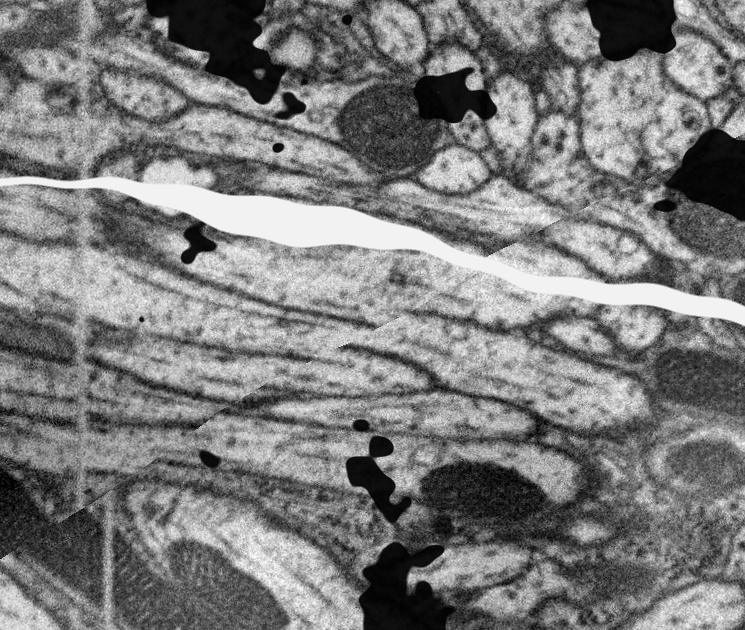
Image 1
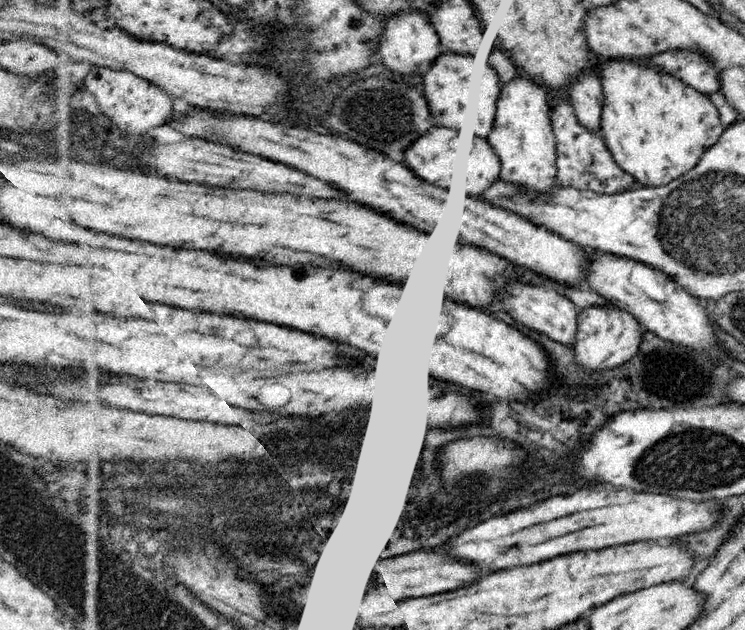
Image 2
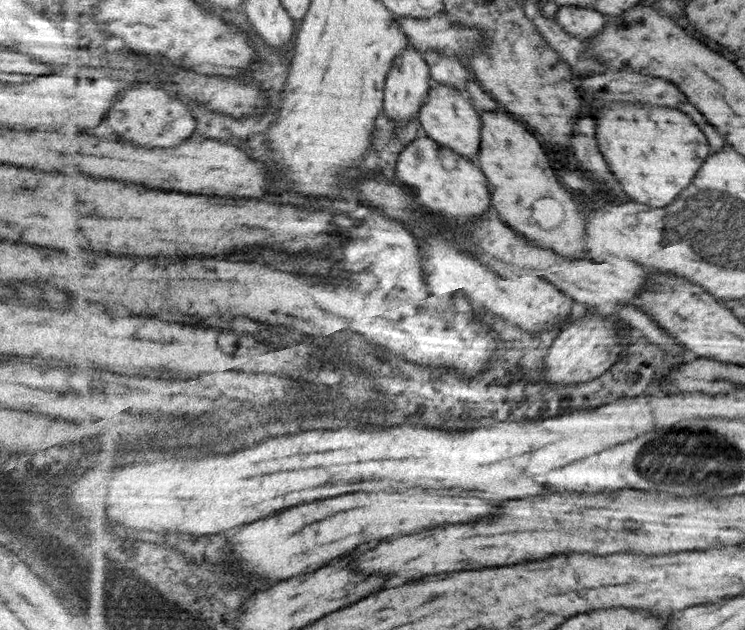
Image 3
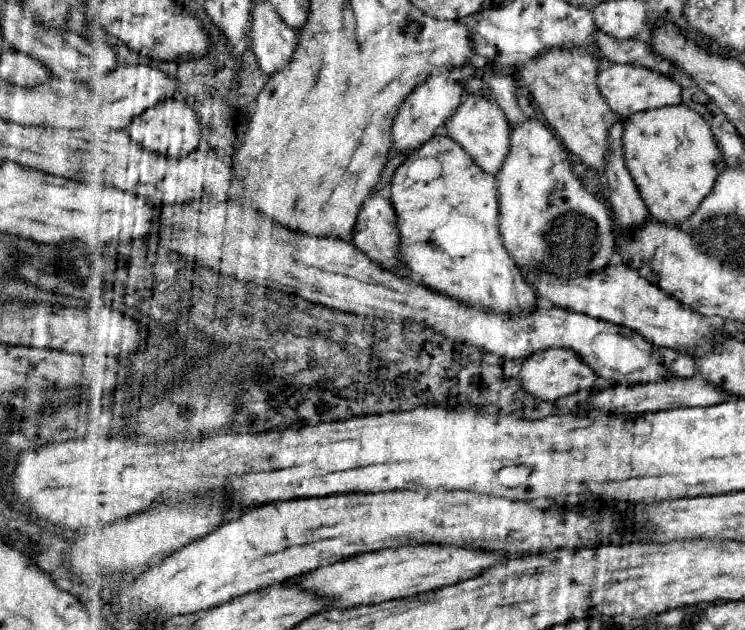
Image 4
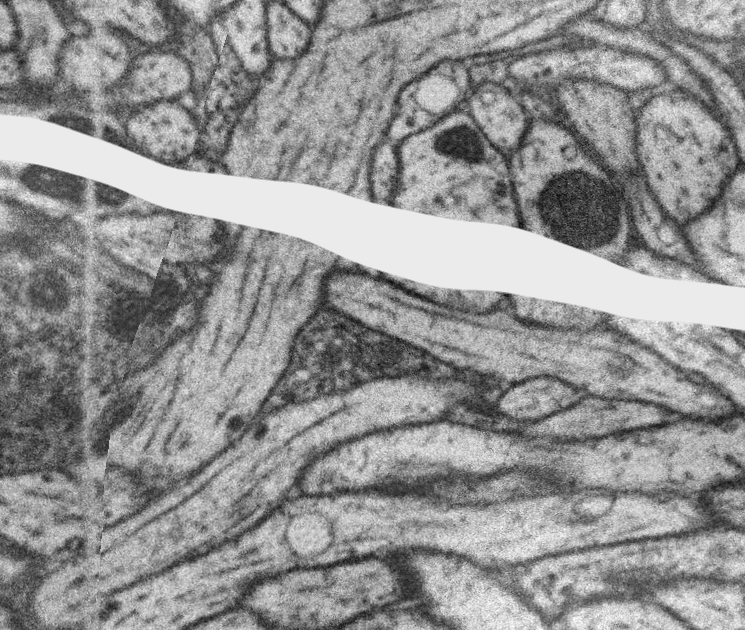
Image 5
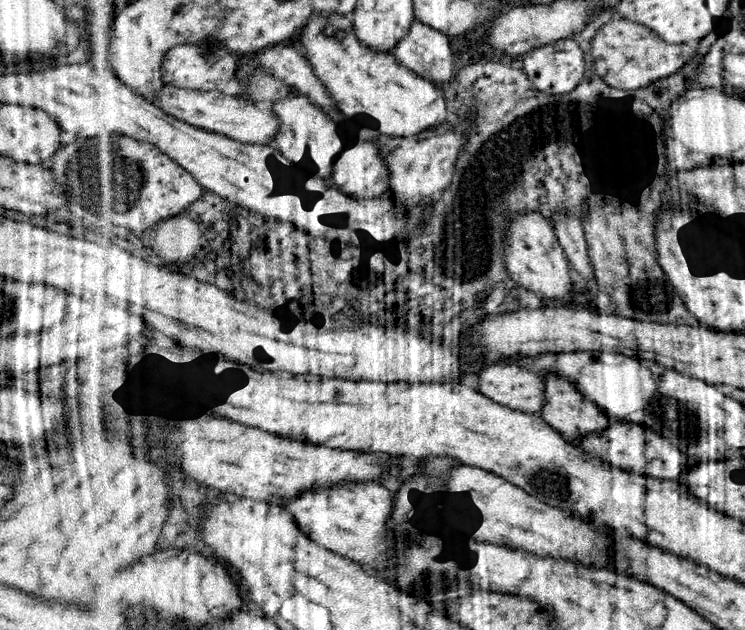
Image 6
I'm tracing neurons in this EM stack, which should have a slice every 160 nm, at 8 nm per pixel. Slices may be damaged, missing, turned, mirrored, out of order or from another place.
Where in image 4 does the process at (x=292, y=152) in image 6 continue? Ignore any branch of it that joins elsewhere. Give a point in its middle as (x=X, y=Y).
(x=275, y=42)

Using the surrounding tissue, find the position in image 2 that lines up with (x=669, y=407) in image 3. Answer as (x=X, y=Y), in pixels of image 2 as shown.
(x=674, y=416)

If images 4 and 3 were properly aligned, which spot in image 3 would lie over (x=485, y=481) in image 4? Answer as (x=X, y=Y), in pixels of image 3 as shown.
(x=490, y=477)

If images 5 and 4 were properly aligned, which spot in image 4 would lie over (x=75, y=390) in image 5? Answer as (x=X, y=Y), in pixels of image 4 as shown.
(x=84, y=351)

